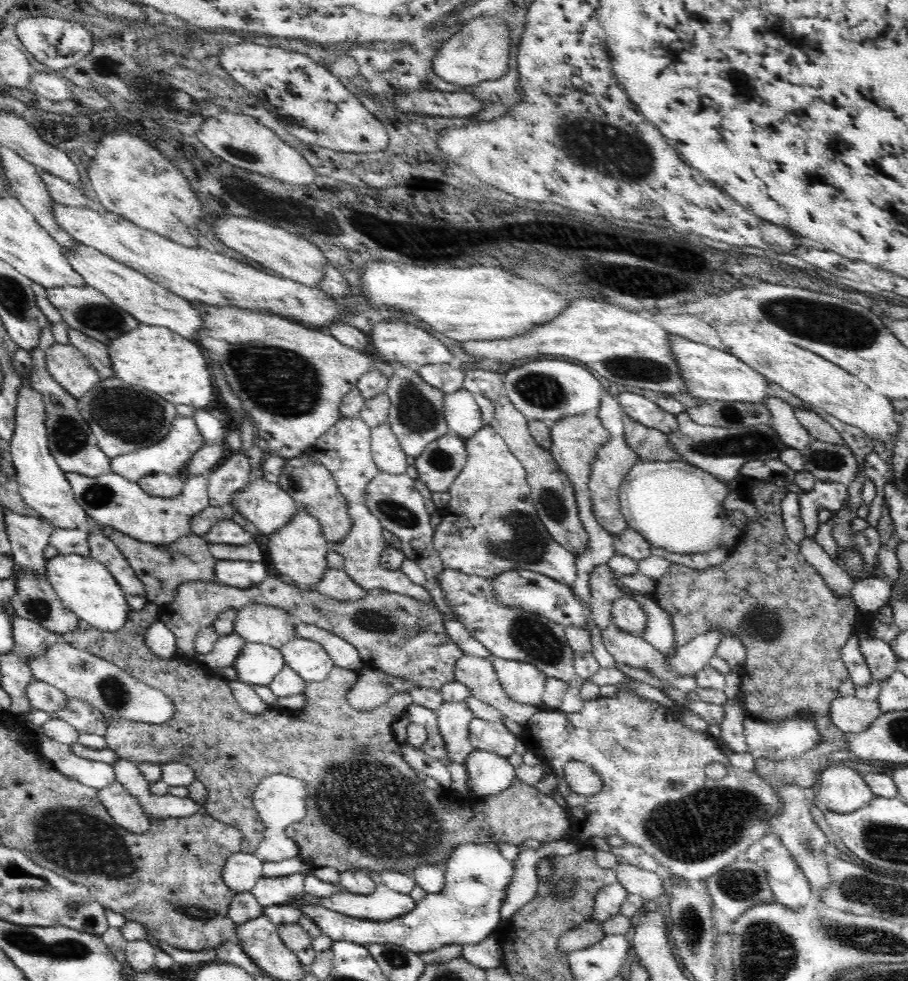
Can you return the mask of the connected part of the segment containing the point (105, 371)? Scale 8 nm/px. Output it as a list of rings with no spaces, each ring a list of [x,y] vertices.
[[[68,326],[68,339],[70,344],[76,346],[90,359],[92,365],[98,369],[101,380],[114,377],[107,356],[107,344],[96,341],[92,336],[70,326]]]

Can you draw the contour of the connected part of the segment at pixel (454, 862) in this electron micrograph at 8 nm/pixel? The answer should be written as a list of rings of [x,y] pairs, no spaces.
[[[462,844],[454,848],[454,854],[444,868],[446,880],[440,892],[430,894],[416,882],[412,890],[416,907],[412,912],[390,921],[355,919],[308,902],[304,886],[305,872],[302,871],[280,877],[262,876],[250,891],[263,907],[288,904],[300,908],[304,915],[297,920],[298,926],[312,938],[324,933],[333,942],[354,942],[366,947],[374,944],[394,944],[415,953],[432,952],[451,945],[464,948],[466,945],[484,943],[500,929],[500,910],[508,898],[508,888],[516,874],[516,863],[502,855],[498,848],[481,844]]]

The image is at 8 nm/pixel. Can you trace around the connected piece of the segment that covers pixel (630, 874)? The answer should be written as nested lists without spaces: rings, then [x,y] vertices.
[[[619,862],[614,869],[617,881],[630,894],[637,894],[644,900],[652,901],[664,893],[663,873],[648,872],[623,862]]]

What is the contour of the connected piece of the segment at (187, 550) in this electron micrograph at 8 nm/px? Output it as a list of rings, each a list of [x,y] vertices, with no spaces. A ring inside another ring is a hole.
[[[92,522],[97,525],[99,531],[112,540],[116,547],[119,548],[119,551],[128,559],[128,562],[131,564],[131,567],[136,571],[140,580],[144,583],[145,588],[147,589],[148,599],[150,602],[156,603],[158,606],[162,606],[166,603],[169,603],[177,591],[178,585],[182,584],[182,581],[191,581],[191,580],[216,580],[215,574],[213,571],[215,565],[215,558],[209,549],[209,542],[206,542],[201,536],[193,535],[192,533],[188,535],[179,536],[177,539],[170,541],[167,545],[162,543],[161,545],[146,543],[146,541],[140,541],[134,537],[128,536],[126,533],[110,527],[110,525],[97,524],[97,522]]]

